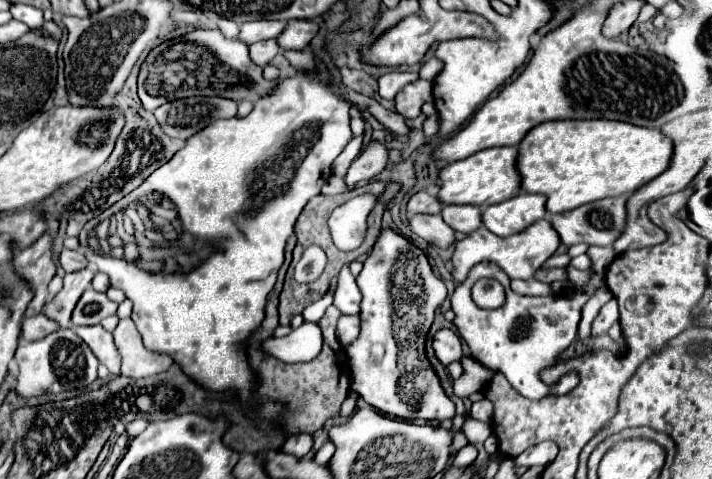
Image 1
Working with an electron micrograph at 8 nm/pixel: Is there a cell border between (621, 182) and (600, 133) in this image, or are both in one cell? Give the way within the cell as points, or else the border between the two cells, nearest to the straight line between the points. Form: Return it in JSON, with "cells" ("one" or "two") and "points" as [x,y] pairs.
{"cells":"one","points":[[633,174],[618,137]]}

